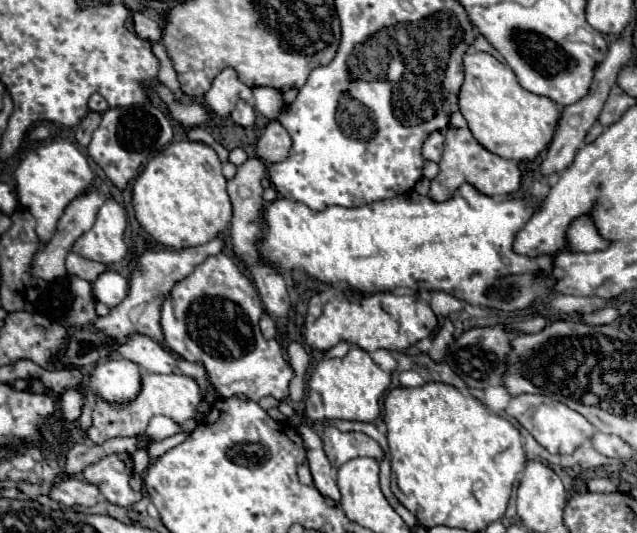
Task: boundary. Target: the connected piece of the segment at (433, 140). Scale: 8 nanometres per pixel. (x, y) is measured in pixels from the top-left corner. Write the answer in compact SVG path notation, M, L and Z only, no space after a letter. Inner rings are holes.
M434 132L434 134L430 134L430 136L428 136L428 140L424 142L422 156L424 156L424 160L440 162L442 150L444 150L444 136L442 136L442 132Z

